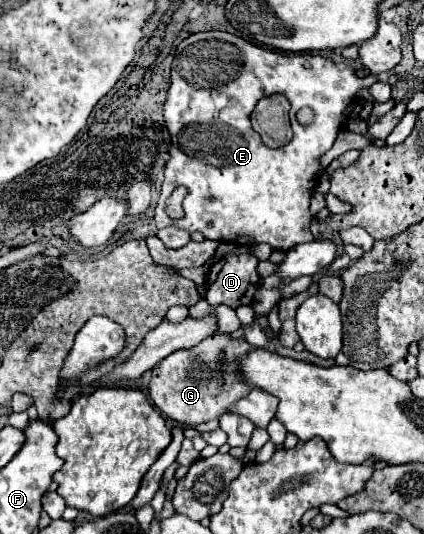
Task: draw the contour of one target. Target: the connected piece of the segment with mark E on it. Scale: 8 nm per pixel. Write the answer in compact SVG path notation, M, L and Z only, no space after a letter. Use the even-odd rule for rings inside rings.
M205 31L189 35L177 47L171 67L171 87L167 93L167 101L163 105L165 123L171 135L171 159L165 165L165 179L155 209L157 229L175 225L189 233L199 231L205 235L205 239L211 241L231 241L245 247L267 243L279 251L287 251L293 245L311 241L313 235L309 233L309 199L315 191L319 177L319 157L325 151L329 151L335 143L335 137L341 129L341 115L345 107L357 97L357 91L361 87L369 87L375 81L377 79L373 75L365 79L357 77L355 69L351 67L339 69L329 57L285 55L265 47L257 47L225 31ZM305 61L309 61L309 69L305 67ZM273 93L285 95L291 103L289 117L293 139L279 149L265 147L261 137L253 131L249 123L249 115L255 109L257 101ZM301 107L311 107L315 113L315 121L307 127L299 125L295 119L295 113ZM179 185L185 185L189 189L187 197L183 199L185 215L181 219L171 219L165 211L165 203L173 189L177 189Z

